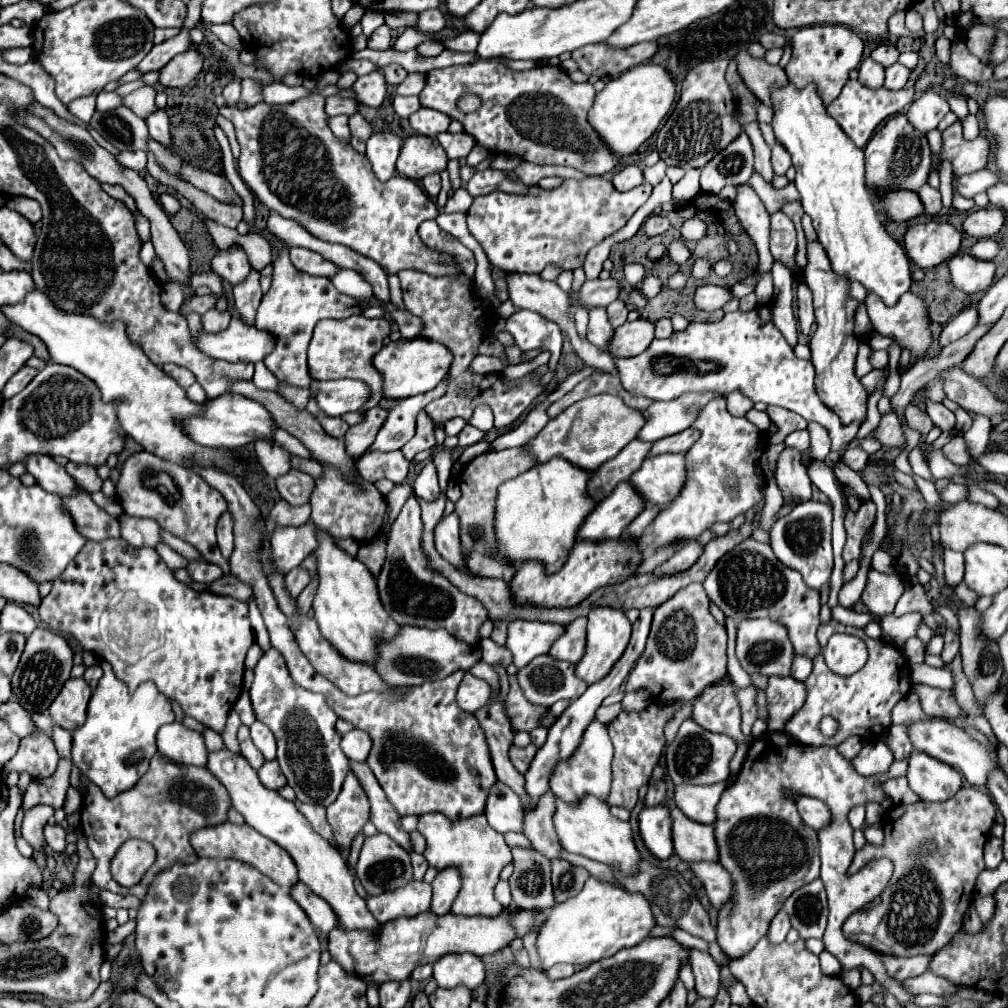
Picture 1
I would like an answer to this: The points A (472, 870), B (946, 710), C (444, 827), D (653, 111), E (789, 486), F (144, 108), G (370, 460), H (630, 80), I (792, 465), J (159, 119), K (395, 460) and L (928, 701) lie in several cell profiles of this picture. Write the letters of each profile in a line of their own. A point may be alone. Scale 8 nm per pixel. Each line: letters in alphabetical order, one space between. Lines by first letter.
A C
B L
D H
E I
F
G K
J

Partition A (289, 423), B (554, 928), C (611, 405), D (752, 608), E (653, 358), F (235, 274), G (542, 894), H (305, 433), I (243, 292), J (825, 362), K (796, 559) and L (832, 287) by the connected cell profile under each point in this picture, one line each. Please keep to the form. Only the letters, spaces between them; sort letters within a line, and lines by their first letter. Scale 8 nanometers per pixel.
A H
B
C
D
E
F
G
I
J L
K

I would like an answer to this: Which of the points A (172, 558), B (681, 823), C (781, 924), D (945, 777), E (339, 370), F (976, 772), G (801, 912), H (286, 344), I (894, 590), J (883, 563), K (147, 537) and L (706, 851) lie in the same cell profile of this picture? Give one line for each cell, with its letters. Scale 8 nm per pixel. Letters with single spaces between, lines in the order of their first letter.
A
B L
C
D
E
F
G
H
I
J
K

